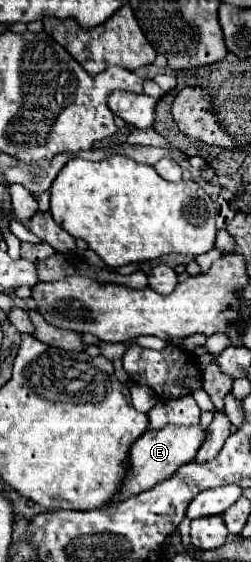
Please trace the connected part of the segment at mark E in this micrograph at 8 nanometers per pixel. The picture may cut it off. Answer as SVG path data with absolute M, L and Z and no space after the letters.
M199 424L197 426L165 426L161 430L147 430L133 444L131 474L129 474L129 478L125 478L125 490L121 494L117 494L117 498L113 498L113 502L131 498L131 496L147 490L149 486L155 486L157 482L163 482L165 478L173 476L173 472L177 468L181 468L185 462L193 462L193 458L203 442L205 442L205 430Z

